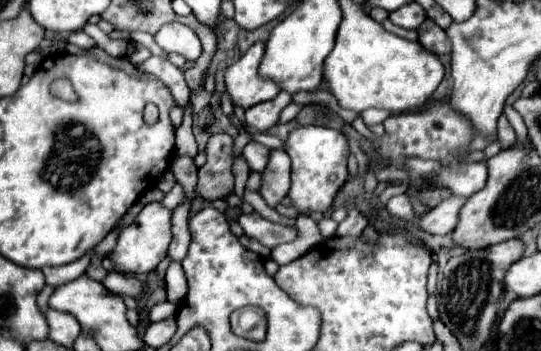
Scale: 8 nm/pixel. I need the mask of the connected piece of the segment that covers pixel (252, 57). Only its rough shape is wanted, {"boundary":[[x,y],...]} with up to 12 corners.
{"boundary":[[257,42],[227,68],[233,106],[247,110],[279,94],[257,74],[265,44]]}

